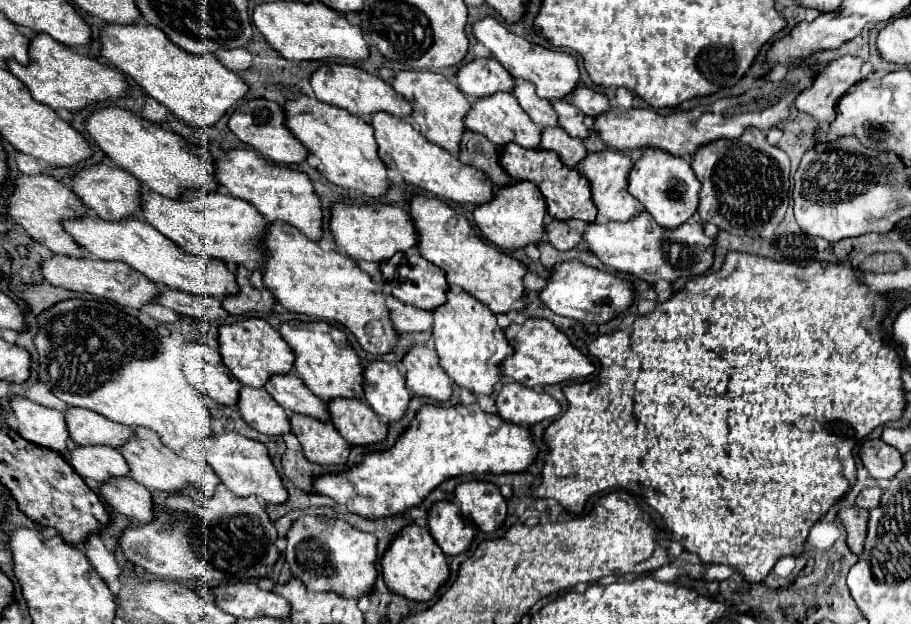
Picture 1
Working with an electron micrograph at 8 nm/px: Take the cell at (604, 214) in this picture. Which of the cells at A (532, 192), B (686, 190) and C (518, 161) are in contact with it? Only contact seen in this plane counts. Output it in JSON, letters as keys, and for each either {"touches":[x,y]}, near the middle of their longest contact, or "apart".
{"A":"apart","B":{"touches":[629,191]},"C":{"touches":[591,190]}}

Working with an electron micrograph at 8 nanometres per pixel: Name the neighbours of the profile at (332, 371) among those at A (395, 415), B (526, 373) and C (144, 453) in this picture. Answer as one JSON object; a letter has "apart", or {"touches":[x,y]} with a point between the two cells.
{"A":{"touches":[363,381]},"B":"apart","C":"apart"}

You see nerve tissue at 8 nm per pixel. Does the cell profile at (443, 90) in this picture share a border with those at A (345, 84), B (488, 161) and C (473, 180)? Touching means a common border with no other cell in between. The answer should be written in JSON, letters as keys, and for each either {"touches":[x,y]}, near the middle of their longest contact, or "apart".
{"A":{"touches":[404,98]},"B":{"touches":[461,141]},"C":{"touches":[429,139]}}

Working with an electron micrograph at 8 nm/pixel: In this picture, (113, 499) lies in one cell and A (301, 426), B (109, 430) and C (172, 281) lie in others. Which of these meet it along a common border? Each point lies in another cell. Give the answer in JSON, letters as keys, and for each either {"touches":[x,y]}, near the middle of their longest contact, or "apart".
{"A":"apart","B":"apart","C":"apart"}

